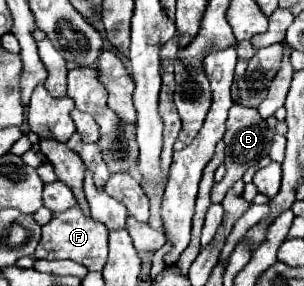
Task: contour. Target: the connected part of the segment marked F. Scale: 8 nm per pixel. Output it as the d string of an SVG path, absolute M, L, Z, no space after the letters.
M79 206L55 214L45 226L41 242L37 244L35 258L45 260L73 260L83 264L87 270L103 270L107 262L107 226L87 216Z

